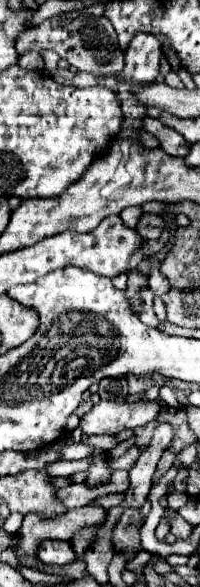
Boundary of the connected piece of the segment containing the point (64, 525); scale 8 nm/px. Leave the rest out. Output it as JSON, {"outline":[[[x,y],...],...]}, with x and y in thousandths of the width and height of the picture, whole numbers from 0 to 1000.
{"outline":[[[420,862],[310,876],[300,882],[225,884],[150,874],[120,882],[100,903],[80,906],[90,947],[180,947],[210,920],[360,920],[410,899],[510,896],[530,886],[530,865]]]}

